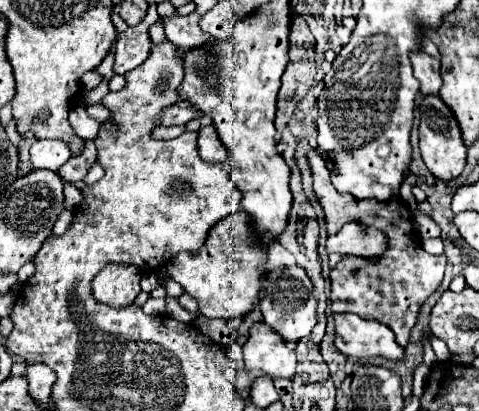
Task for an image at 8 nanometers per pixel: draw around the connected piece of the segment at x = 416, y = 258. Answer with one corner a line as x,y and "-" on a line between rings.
316,150
310,152
310,166
314,178
314,192
326,212
326,228
330,236
336,234
344,222
360,220
366,226
378,228
388,238
388,250
380,256
378,264
368,264
364,258
358,256
344,256
332,268
332,312
354,312
366,320
378,320
396,334
396,344
406,348
410,340
410,330
416,324
420,308
426,304
428,296
436,292
444,278
447,264
445,254
434,256
422,250
420,238
414,236
412,230
412,214
398,200
392,200
392,204
380,204
376,200
352,200
352,196
348,194
338,194
332,188
328,176
328,160
324,160

